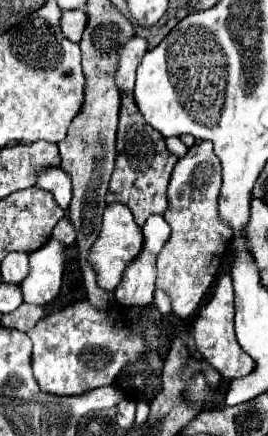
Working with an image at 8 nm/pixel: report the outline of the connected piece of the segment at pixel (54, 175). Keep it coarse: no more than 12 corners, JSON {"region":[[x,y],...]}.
{"region":[[64,169],[40,171],[38,185],[54,195],[66,211],[72,199],[70,177]]}

